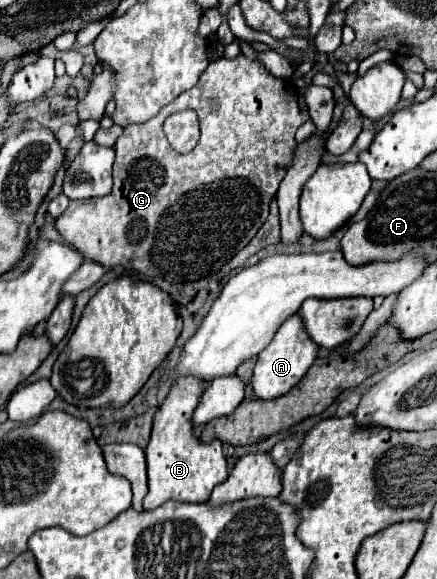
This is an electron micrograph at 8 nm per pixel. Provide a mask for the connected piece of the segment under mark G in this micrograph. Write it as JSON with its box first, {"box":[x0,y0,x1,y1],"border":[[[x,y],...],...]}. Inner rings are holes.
{"box":[55,54,309,282],"border":[[[239,54],[237,58],[219,58],[215,62],[211,62],[207,66],[207,70],[201,74],[197,86],[193,86],[189,92],[183,92],[175,102],[167,104],[157,118],[151,118],[149,122],[143,122],[143,124],[131,124],[123,130],[121,138],[117,140],[115,144],[115,150],[117,150],[117,160],[113,164],[113,190],[111,194],[103,196],[103,198],[95,198],[95,200],[75,200],[69,204],[69,208],[65,210],[63,216],[59,216],[55,220],[55,226],[57,230],[61,232],[61,236],[65,238],[67,244],[73,244],[85,258],[97,262],[97,264],[103,264],[103,266],[123,266],[123,268],[129,268],[129,270],[137,270],[145,276],[157,276],[157,274],[163,274],[169,282],[191,282],[191,280],[201,280],[213,272],[217,272],[223,264],[227,264],[231,258],[233,258],[233,244],[235,244],[235,254],[245,248],[249,244],[249,240],[257,234],[257,230],[265,224],[267,216],[269,216],[269,202],[275,198],[277,194],[277,188],[289,168],[289,164],[293,162],[293,156],[295,156],[295,148],[297,148],[297,142],[295,142],[295,132],[301,124],[305,124],[309,120],[309,112],[307,110],[299,110],[299,104],[297,104],[297,90],[293,84],[287,84],[287,80],[283,78],[275,78],[265,66],[263,62],[259,60],[251,60],[251,58],[245,58],[243,54]],[[199,84],[207,84],[207,96],[203,92],[203,88]],[[185,108],[191,108],[199,114],[199,124],[201,124],[201,140],[199,144],[195,146],[195,150],[191,150],[189,154],[179,154],[171,148],[171,144],[167,144],[167,138],[165,138],[165,132],[163,132],[163,122],[169,114],[173,112],[179,112],[179,110],[185,110]]]}

